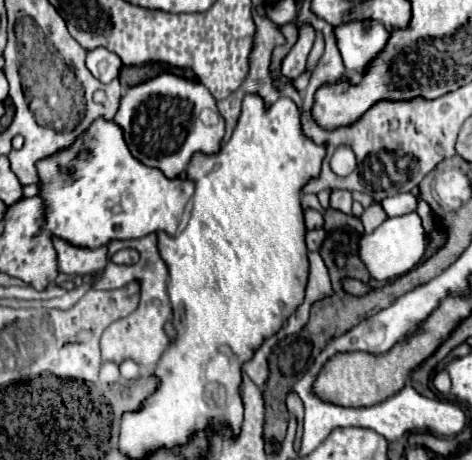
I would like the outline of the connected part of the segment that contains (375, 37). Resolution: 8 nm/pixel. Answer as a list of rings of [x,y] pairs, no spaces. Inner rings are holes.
[[[352,20],[334,28],[336,46],[348,74],[362,74],[368,62],[384,48],[388,30],[374,20]]]

